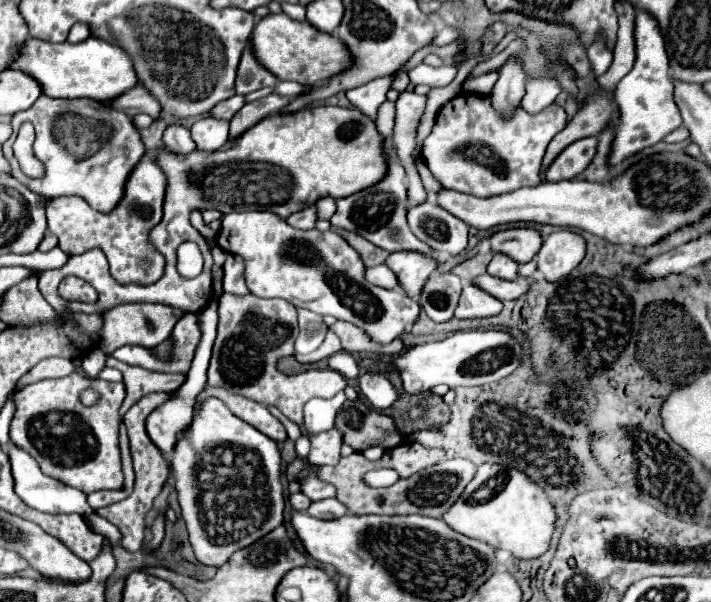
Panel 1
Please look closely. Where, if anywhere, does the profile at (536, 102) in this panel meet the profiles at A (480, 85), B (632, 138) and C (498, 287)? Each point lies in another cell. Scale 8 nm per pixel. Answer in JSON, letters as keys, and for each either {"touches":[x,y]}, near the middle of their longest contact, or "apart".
{"A":"apart","B":"apart","C":"apart"}

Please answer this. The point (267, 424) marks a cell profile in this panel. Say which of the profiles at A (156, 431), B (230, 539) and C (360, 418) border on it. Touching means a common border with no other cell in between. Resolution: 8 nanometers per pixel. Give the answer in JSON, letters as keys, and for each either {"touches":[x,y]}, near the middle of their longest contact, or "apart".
{"A":{"touches":[195,398]},"B":{"touches":[236,416]},"C":"apart"}

